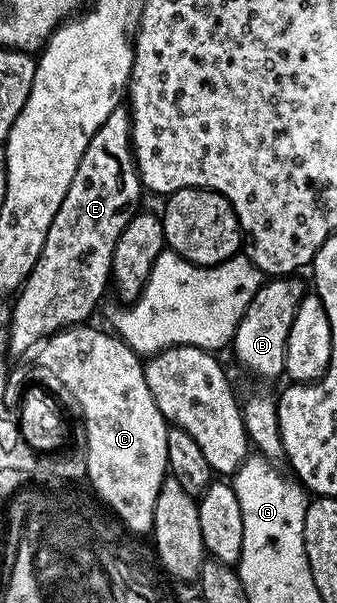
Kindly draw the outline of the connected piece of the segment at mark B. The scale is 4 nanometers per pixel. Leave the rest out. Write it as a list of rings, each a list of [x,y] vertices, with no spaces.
[[[279,275],[274,279],[264,280],[237,327],[233,338],[235,357],[255,377],[271,381],[274,377],[284,376],[283,364],[289,327],[293,323],[299,301],[305,296],[305,289],[297,278],[295,275]]]

